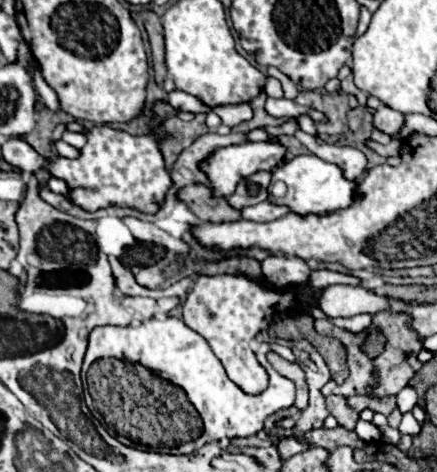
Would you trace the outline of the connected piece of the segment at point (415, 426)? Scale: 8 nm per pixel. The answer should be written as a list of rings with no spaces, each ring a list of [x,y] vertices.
[[[411,413],[403,415],[403,421],[399,425],[399,433],[401,435],[417,435],[421,431],[421,423],[415,421],[415,417]]]

